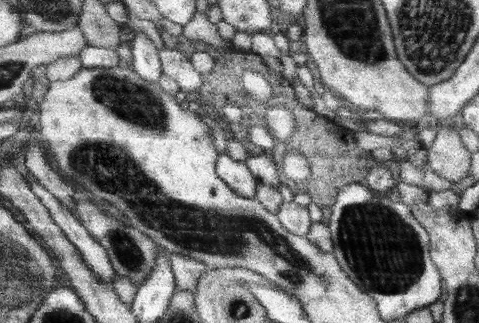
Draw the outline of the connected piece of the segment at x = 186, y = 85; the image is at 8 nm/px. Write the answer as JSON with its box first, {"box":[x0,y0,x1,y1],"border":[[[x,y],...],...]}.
{"box":[160,48,204,94],"border":[[[164,48],[160,50],[163,73],[175,80],[181,90],[195,94],[204,85],[204,74],[200,73],[185,53],[180,50]]]}

